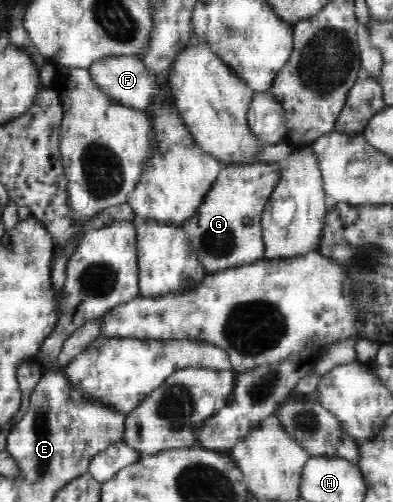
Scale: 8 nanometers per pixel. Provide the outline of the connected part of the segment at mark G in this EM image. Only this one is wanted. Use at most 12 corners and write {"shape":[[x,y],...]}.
{"shape":[[279,162],[224,166],[181,225],[207,273],[263,258]]}

